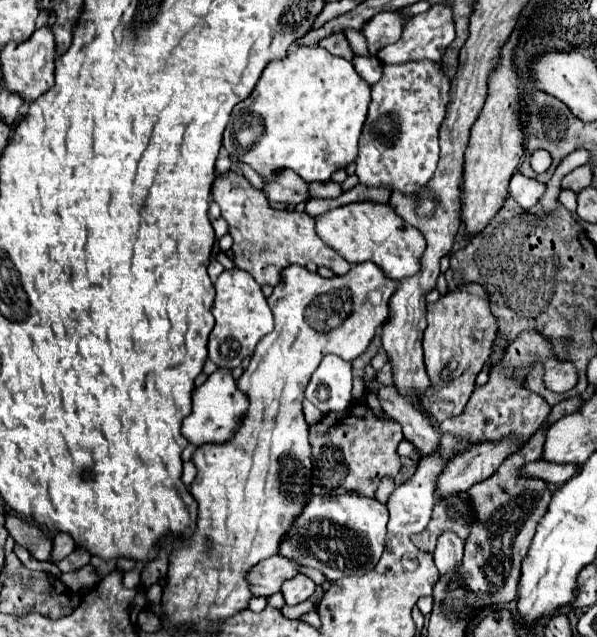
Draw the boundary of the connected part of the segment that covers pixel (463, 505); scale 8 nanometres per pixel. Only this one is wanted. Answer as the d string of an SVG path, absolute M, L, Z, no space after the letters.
M458 493L458 495L444 495L438 497L432 519L428 527L414 537L414 543L422 551L434 551L438 535L446 531L454 531L460 539L468 539L470 527L476 523L476 513L472 509L472 503L468 499L468 493Z

